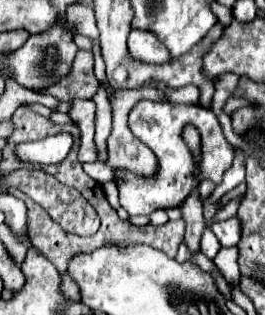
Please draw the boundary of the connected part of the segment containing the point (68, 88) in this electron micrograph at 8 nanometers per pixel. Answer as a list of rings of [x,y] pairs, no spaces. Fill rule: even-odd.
[[[78,51],[70,73],[60,77],[58,83],[44,89],[44,95],[54,95],[60,101],[72,99],[92,99],[100,89],[100,81],[94,75],[94,53],[92,51]]]

